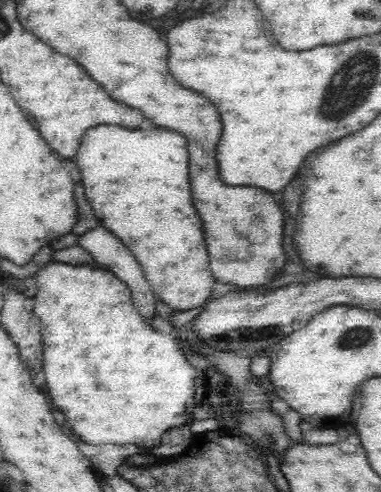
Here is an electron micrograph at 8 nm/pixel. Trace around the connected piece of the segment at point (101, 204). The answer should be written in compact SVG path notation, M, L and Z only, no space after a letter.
M117 125L87 129L77 151L77 165L95 217L133 251L153 291L173 310L191 310L205 303L216 279L209 269L203 221L191 205L187 139L181 132L155 127L145 131L127 131Z

